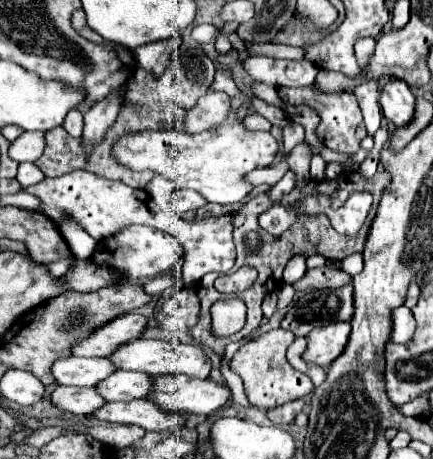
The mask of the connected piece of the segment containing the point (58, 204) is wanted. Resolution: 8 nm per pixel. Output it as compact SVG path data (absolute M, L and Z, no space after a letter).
M73 171L61 177L45 177L41 183L25 187L27 193L37 195L43 201L41 213L51 217L55 223L59 223L61 215L71 215L77 219L77 223L89 231L97 241L105 239L107 235L113 235L113 231L119 231L127 225L139 223L139 225L153 225L151 223L151 211L147 205L137 197L135 189L121 181L109 181L103 177L97 177L89 171Z

